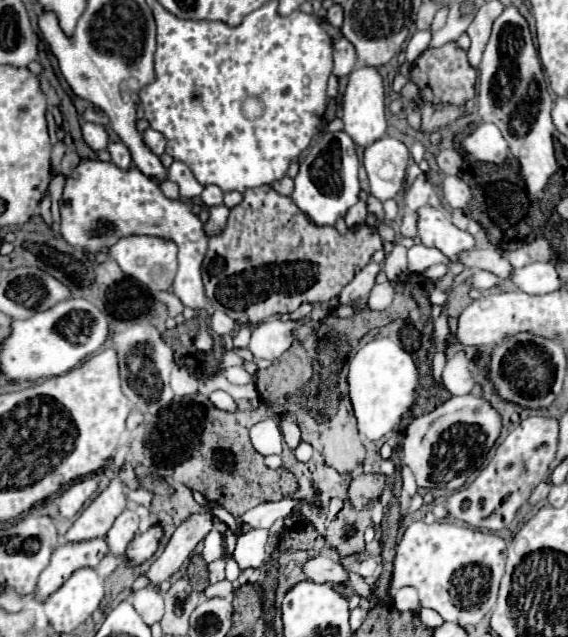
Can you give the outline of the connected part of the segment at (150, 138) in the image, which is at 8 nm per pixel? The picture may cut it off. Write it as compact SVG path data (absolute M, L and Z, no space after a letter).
M148 128L144 134L142 134L142 138L144 138L144 142L146 142L146 146L154 152L154 154L162 154L164 152L164 148L166 148L166 140L164 140L164 136L160 134L160 132L156 132L156 130L152 130L152 128Z

